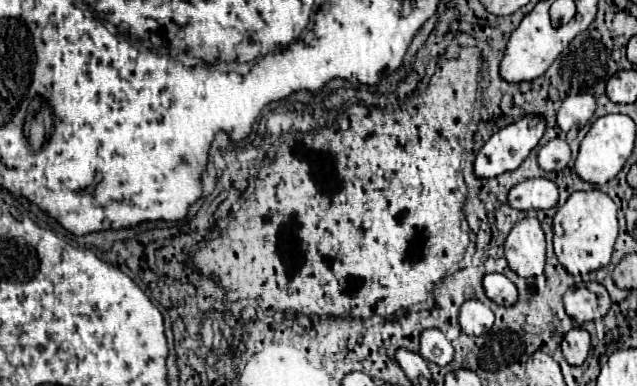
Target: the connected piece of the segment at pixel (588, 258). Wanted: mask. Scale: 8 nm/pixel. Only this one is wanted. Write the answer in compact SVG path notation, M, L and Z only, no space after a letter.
M598 189L576 191L558 209L554 217L554 253L568 273L586 275L610 263L614 241L618 237L616 213L614 201L608 195L604 197Z

